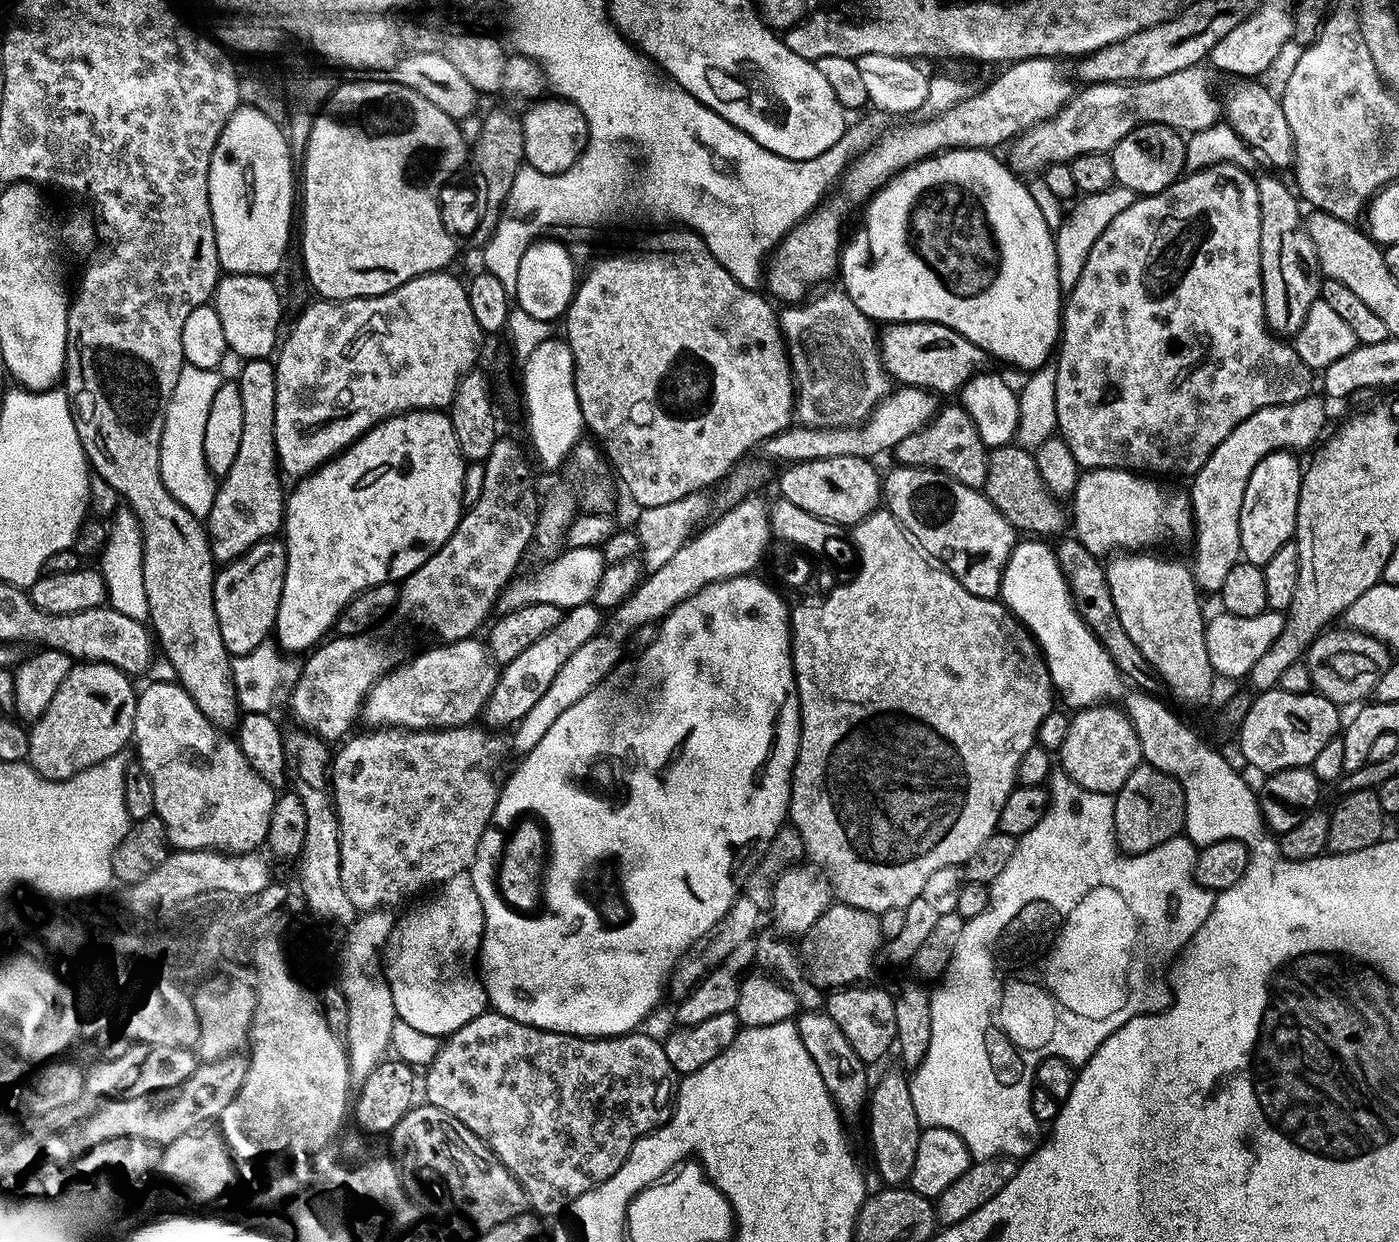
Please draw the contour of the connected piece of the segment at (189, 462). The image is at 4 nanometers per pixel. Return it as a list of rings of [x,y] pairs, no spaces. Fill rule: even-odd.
[[[185,366],[176,373],[176,380],[166,396],[160,425],[160,477],[170,494],[190,514],[207,517],[216,497],[217,481],[208,470],[202,450],[202,438],[206,434],[206,414],[210,414],[210,402],[220,388],[222,377],[210,368]]]

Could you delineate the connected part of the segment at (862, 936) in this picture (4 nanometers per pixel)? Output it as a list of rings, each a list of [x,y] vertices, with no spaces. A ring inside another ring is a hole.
[[[834,902],[824,911],[822,918],[818,918],[812,927],[810,936],[816,939],[814,964],[819,979],[828,986],[856,986],[867,981],[864,979],[871,974],[880,947],[884,948],[886,944],[877,913],[858,910],[843,902]]]

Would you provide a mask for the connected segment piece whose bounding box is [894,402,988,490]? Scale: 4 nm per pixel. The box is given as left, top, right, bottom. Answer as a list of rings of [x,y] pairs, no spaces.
[[[952,402],[945,408],[943,405],[931,420],[896,444],[894,455],[895,463],[903,467],[932,468],[936,472],[945,472],[950,478],[962,482],[962,486],[977,490],[984,485],[988,455],[972,419],[959,403]]]

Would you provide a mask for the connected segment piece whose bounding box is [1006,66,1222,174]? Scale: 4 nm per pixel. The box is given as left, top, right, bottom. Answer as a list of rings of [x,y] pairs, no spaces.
[[[1197,66],[1194,68],[1187,68],[1186,70],[1178,70],[1174,74],[1166,74],[1166,78],[1150,78],[1149,80],[1130,80],[1126,84],[1089,84],[1082,87],[1080,92],[1077,91],[1072,97],[1068,99],[1065,104],[1061,104],[1056,109],[1055,113],[1050,116],[1044,117],[1044,119],[1038,121],[1036,124],[1032,124],[1029,128],[1024,129],[1011,141],[1012,149],[1008,152],[1008,158],[1006,156],[1007,163],[1011,165],[1017,173],[1025,174],[1024,172],[1032,172],[1042,170],[1049,164],[1070,162],[1074,157],[1081,156],[1083,152],[1103,152],[1105,154],[1111,153],[1111,150],[1119,140],[1125,136],[1128,132],[1132,132],[1133,129],[1140,127],[1141,124],[1161,124],[1167,128],[1175,130],[1180,134],[1191,134],[1196,131],[1202,131],[1203,128],[1210,127],[1212,124],[1217,123],[1218,117],[1221,115],[1222,106],[1221,103],[1215,100],[1214,97],[1208,93],[1208,76],[1203,72],[1203,67]]]

